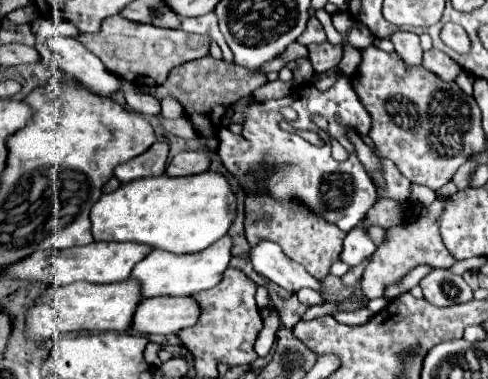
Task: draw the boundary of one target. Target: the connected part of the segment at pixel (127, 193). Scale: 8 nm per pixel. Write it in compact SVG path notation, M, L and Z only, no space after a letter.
M204 171L190 177L160 175L160 177L144 177L138 181L134 179L134 181L122 183L114 193L102 195L90 211L94 241L106 241L106 243L132 241L132 243L150 245L154 249L162 249L178 255L202 251L212 243L216 243L218 239L222 239L230 223L234 221L234 217L236 217L236 197L230 189L230 183L224 175L212 173L212 171Z

